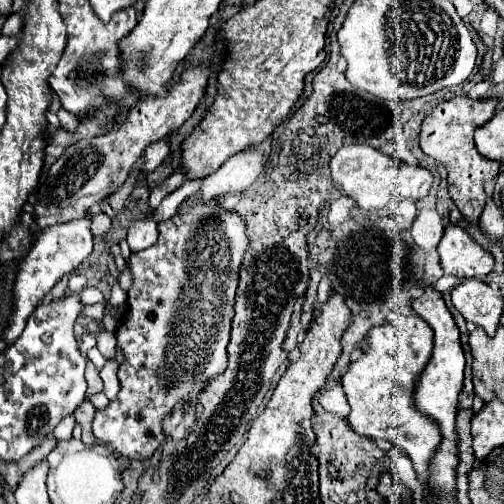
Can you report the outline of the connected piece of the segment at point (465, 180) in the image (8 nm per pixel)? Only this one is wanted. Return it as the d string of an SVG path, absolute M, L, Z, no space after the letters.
M456 96L448 102L438 104L430 116L424 118L422 122L422 132L420 132L420 150L440 162L448 176L448 192L462 212L462 216L474 226L478 224L484 204L486 204L486 192L484 186L498 176L500 164L494 160L484 158L476 146L474 146L474 130L478 126L484 126L496 112L496 100L486 100L486 102L472 102L468 96Z

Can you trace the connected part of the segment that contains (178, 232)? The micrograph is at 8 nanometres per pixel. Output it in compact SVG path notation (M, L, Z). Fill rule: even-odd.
M218 198L190 204L172 220L162 222L158 232L160 236L154 246L130 256L134 288L128 290L128 308L116 328L116 346L124 352L124 364L118 368L120 392L116 400L110 400L104 410L96 412L92 422L96 440L128 460L152 458L156 448L164 442L164 416L172 414L178 402L182 404L182 410L186 410L192 402L198 402L198 396L208 382L226 370L226 346L230 342L236 286L240 280L244 252L250 246L244 218L226 210Z

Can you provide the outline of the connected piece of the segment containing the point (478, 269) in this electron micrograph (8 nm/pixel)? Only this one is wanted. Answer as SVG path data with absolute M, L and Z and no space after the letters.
M452 224L444 228L438 256L444 274L452 274L460 280L488 276L494 268L492 254L474 242L462 228Z

